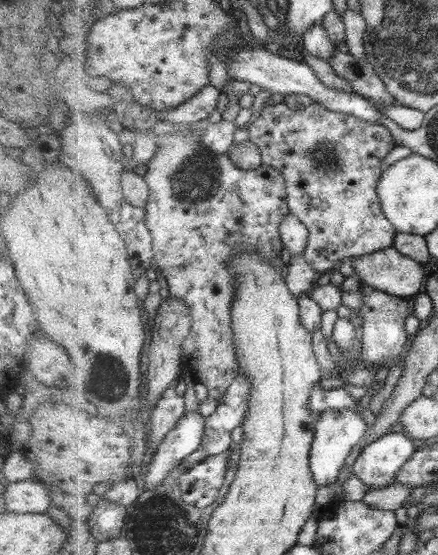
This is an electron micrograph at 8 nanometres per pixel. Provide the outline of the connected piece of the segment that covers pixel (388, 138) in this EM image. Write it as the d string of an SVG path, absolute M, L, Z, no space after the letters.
M315 101L302 109L297 109L294 106L289 108L289 106L283 102L275 105L265 105L247 125L247 129L251 134L250 140L260 148L263 164L276 168L276 170L279 170L285 176L288 187L288 206L290 207L290 212L307 226L310 233L309 245L303 256L315 270L319 273L331 272L338 264L345 260L351 260L353 257L359 258L361 256L367 256L394 247L394 242L398 234L397 227L386 218L378 194L378 185L385 172L383 160L385 160L385 156L396 146L396 140L392 132L385 125L367 122L367 120L357 118L357 116L353 116L353 114L333 112L333 110L329 110L328 107Z

